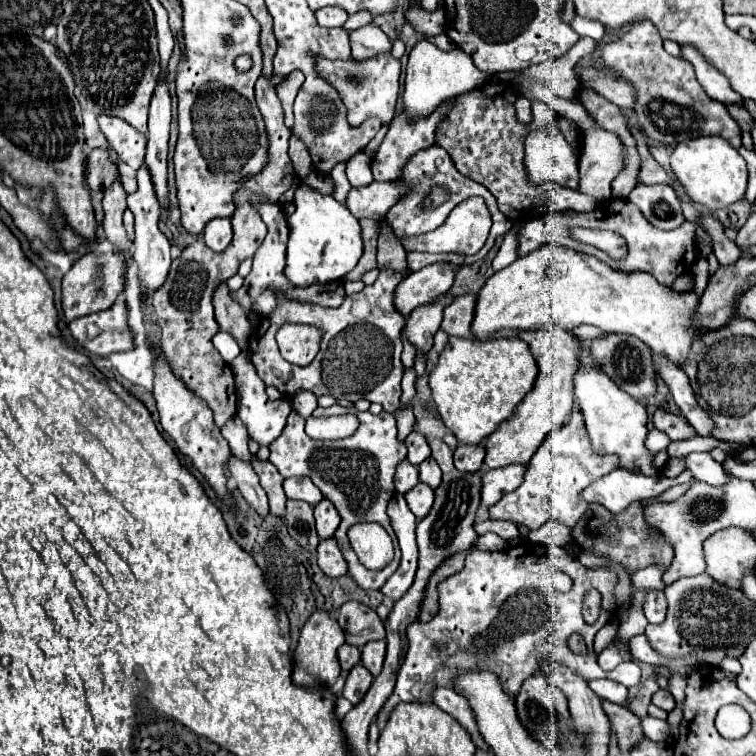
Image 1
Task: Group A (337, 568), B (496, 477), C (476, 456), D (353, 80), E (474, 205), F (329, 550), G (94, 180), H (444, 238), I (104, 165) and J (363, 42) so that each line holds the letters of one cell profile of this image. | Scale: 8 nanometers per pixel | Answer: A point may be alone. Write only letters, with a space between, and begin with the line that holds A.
A F
B
C
D
E H
G I
J

